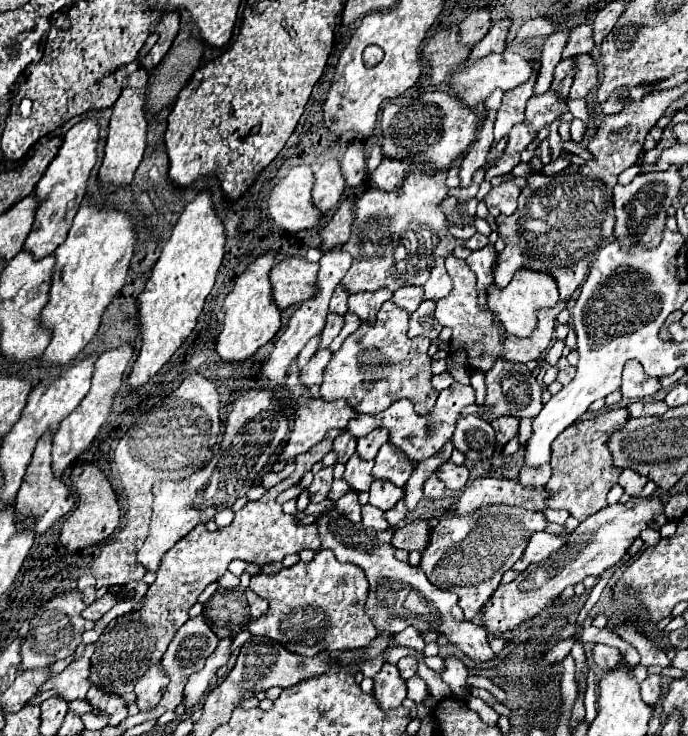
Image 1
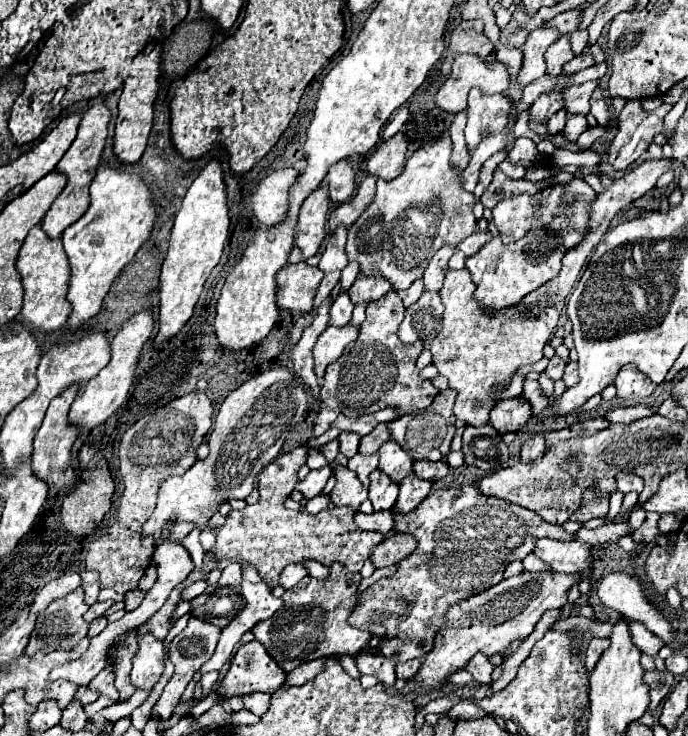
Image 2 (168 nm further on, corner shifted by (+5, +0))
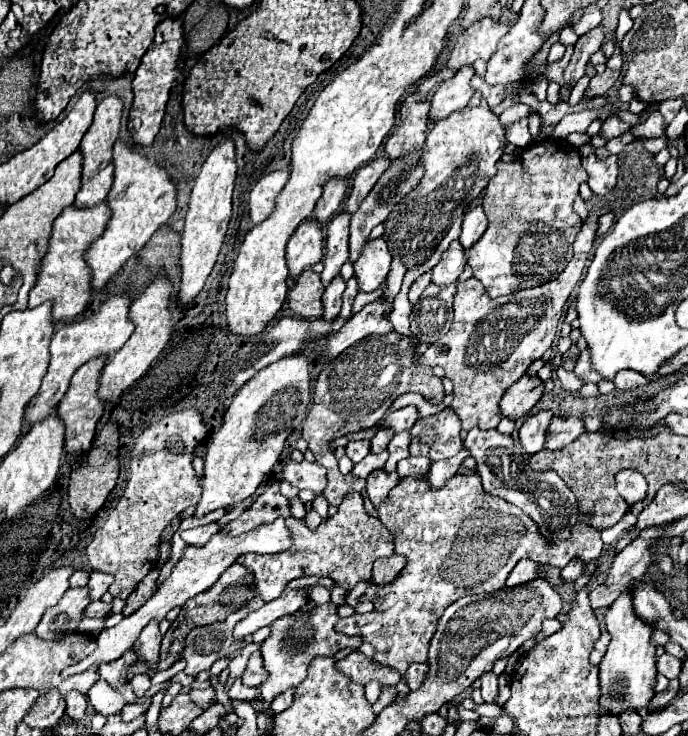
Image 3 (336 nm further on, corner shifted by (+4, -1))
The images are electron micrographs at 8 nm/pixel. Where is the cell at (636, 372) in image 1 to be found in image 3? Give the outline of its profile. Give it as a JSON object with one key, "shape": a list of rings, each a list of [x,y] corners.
{"shape":[[[620,370],[616,376],[614,376],[614,386],[618,390],[634,390],[638,386],[644,386],[648,384],[648,378],[644,374],[638,374],[634,370]]]}

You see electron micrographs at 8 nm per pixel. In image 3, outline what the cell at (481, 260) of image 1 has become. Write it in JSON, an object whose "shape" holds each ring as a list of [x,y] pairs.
{"shape":[[[476,204],[476,206],[468,208],[466,214],[464,214],[464,220],[462,220],[460,244],[462,244],[464,248],[472,246],[472,242],[476,242],[476,240],[484,234],[486,226],[488,226],[488,220],[486,220],[486,214],[484,214],[482,206]]]}

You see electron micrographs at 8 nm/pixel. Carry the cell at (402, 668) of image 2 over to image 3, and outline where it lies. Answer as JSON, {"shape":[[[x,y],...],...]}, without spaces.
{"shape":[[[412,664],[406,672],[406,682],[408,682],[410,690],[418,690],[422,686],[422,682],[426,680],[426,674],[428,674],[426,664]]]}

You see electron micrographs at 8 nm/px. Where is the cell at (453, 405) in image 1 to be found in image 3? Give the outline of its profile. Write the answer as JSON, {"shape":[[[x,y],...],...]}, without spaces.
{"shape":[[[448,408],[430,418],[422,418],[410,432],[414,440],[410,448],[412,456],[426,456],[434,462],[460,452],[460,420]]]}

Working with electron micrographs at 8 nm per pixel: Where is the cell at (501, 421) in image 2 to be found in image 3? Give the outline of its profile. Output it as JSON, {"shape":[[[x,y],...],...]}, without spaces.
{"shape":[[[524,374],[520,380],[516,380],[510,390],[502,396],[500,410],[506,418],[518,420],[530,412],[530,408],[540,400],[544,392],[544,382],[538,376]]]}

